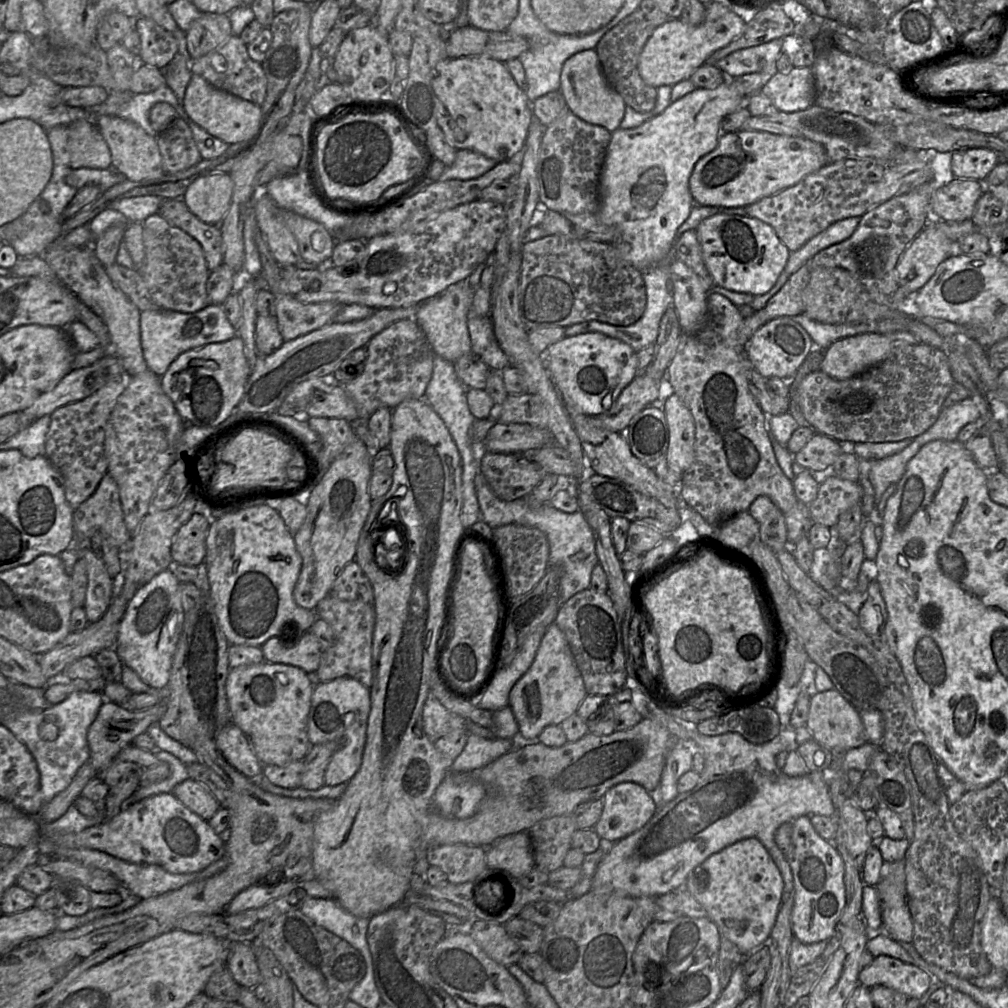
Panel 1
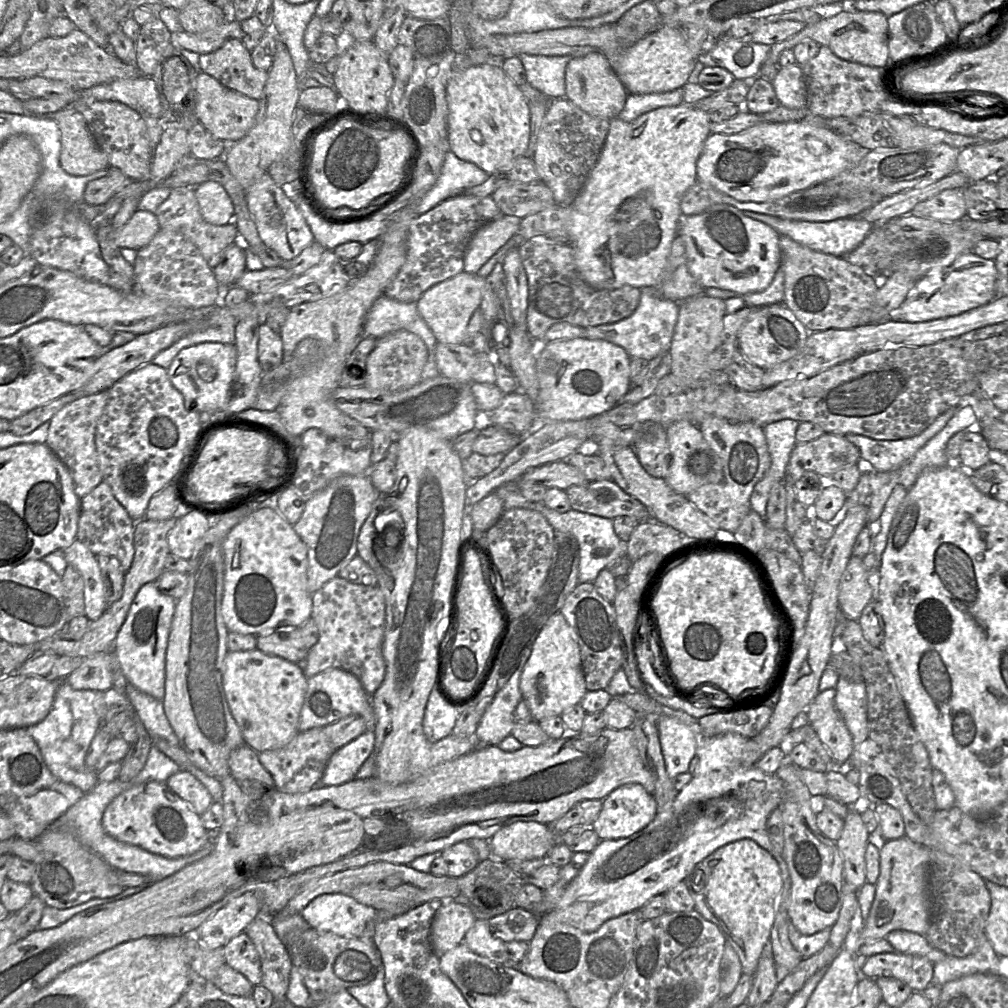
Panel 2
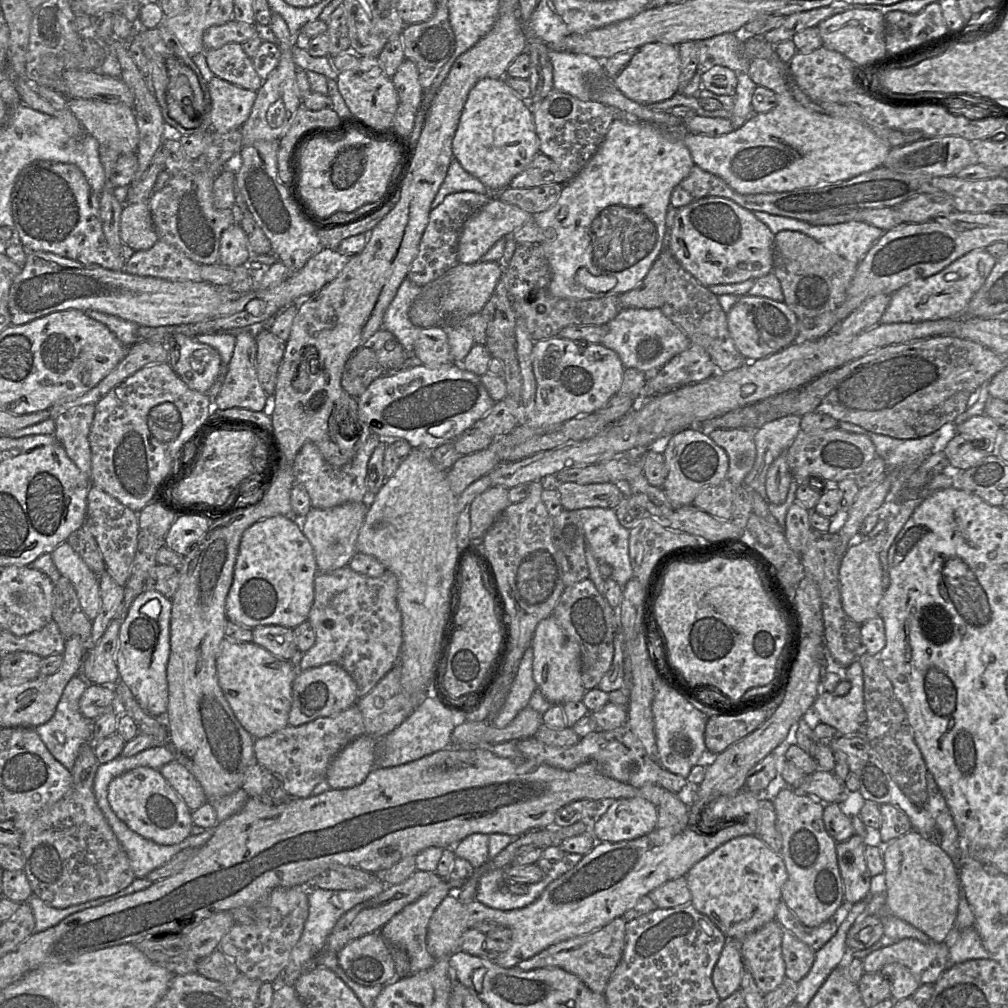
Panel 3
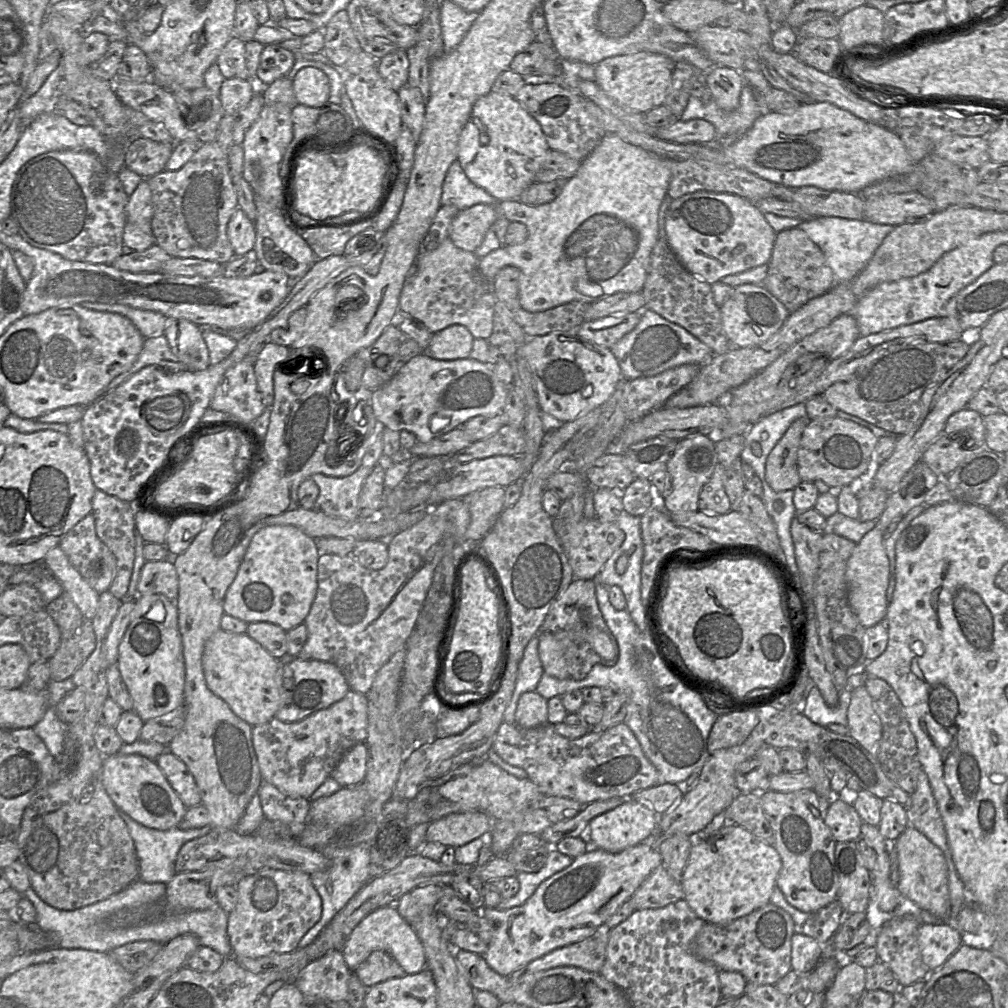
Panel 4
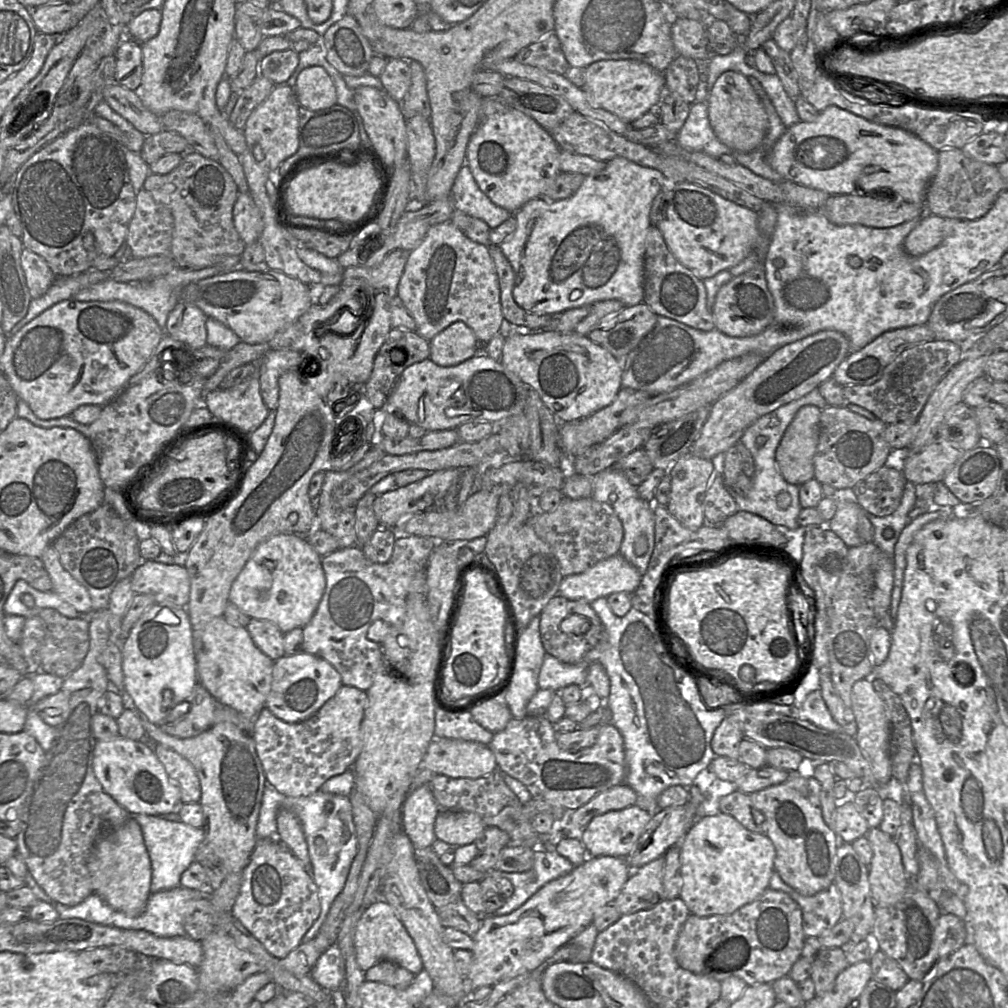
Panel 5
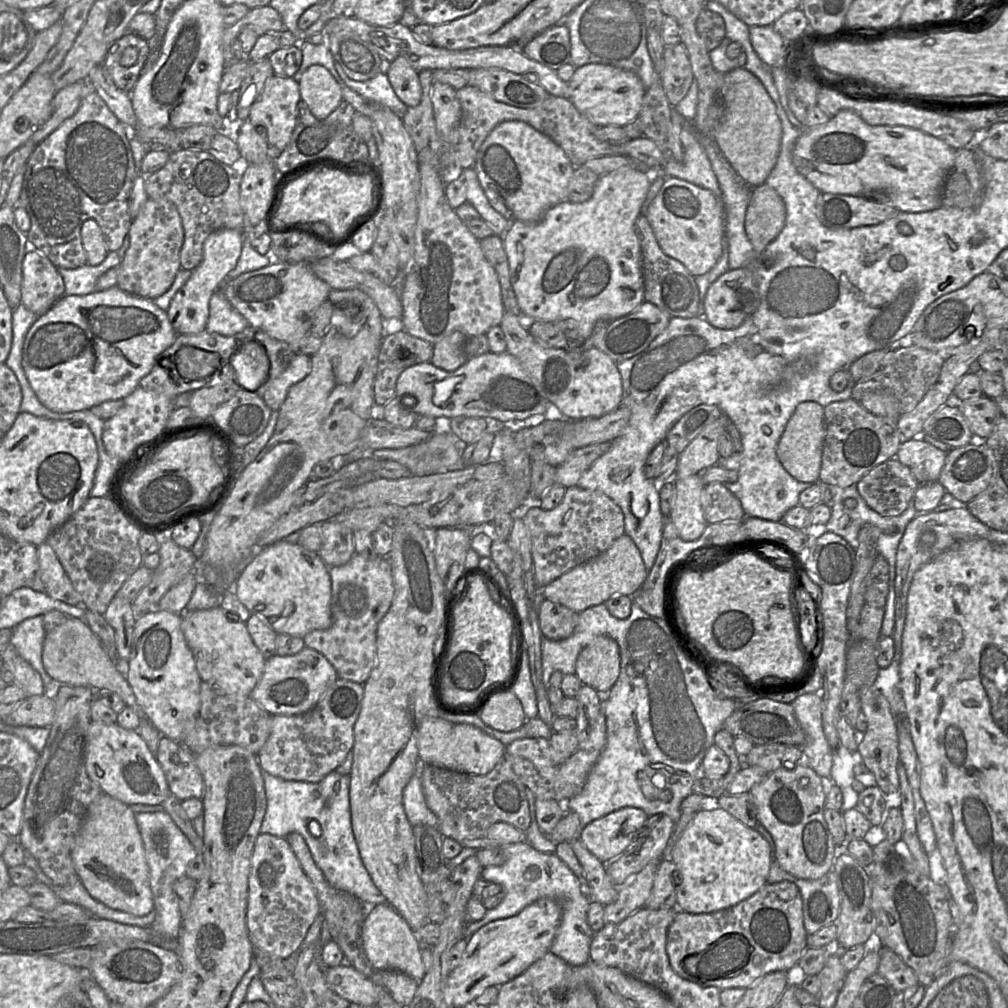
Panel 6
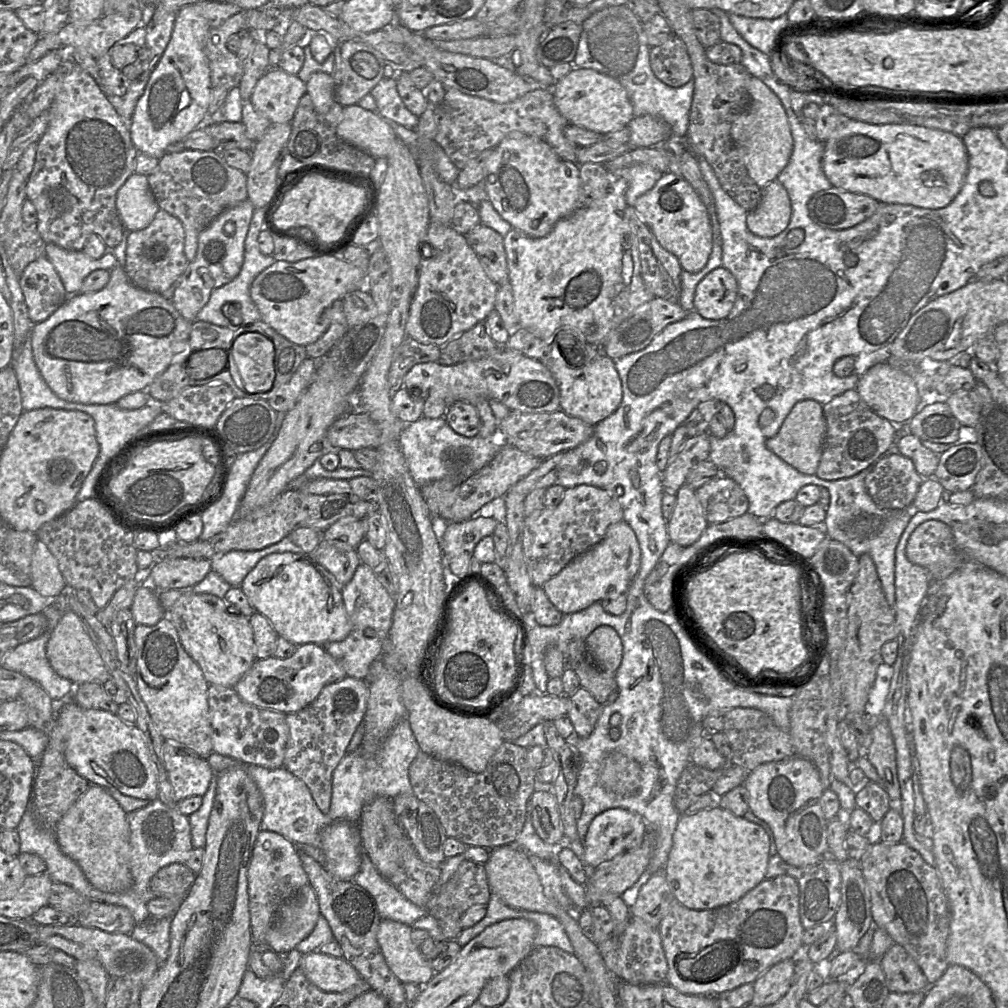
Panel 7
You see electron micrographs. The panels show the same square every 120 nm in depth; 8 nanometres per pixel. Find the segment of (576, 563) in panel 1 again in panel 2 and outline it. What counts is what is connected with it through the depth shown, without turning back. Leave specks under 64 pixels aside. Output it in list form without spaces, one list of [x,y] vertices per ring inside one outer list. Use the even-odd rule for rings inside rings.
[[[503,484],[494,490],[503,501],[504,510],[511,508],[526,508],[540,512],[556,531],[571,533],[579,544],[579,575],[580,583],[593,583],[601,570],[607,568],[618,559],[627,556],[627,542],[621,540],[615,533],[613,519],[584,513],[570,509],[564,513],[557,512],[545,506],[543,502],[527,500],[514,484]]]

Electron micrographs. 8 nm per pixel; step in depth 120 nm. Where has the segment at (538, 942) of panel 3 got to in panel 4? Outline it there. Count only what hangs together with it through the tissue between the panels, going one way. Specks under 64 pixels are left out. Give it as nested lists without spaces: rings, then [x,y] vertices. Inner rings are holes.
[[[644,843],[618,853],[610,853],[591,846],[587,852],[574,858],[570,866],[543,881],[524,904],[507,910],[483,907],[478,912],[490,922],[493,929],[492,940],[482,956],[490,968],[508,977],[531,961],[555,949],[582,941],[605,924],[618,908],[632,897],[649,874],[660,865],[663,865],[660,852]]]

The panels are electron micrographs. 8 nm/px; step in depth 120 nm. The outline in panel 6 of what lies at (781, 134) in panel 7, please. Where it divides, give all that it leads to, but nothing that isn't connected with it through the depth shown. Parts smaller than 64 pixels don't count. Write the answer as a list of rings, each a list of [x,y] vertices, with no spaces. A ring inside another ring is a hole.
[[[745,68],[725,74],[721,97],[724,111],[714,130],[714,141],[748,186],[761,186],[774,169],[781,149],[782,124],[775,103],[762,82]]]

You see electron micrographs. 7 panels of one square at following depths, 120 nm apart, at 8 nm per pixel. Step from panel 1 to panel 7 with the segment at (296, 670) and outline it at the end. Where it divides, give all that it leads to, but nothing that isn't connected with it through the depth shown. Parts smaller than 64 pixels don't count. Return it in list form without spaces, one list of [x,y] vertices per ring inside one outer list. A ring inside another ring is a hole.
[[[186,590],[167,612],[167,616],[174,624],[184,650],[199,665],[209,685],[233,688],[256,662],[256,645],[249,617],[240,614],[237,608],[224,599],[211,594],[197,594]]]

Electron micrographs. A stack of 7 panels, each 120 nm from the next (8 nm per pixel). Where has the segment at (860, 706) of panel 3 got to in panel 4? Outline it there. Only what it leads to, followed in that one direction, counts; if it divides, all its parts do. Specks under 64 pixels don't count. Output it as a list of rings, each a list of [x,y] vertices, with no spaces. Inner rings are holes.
[[[813,686],[806,698],[803,714],[813,723],[823,727],[832,723],[847,725],[851,691],[848,688],[840,691],[837,706],[831,707],[824,701],[819,688]]]

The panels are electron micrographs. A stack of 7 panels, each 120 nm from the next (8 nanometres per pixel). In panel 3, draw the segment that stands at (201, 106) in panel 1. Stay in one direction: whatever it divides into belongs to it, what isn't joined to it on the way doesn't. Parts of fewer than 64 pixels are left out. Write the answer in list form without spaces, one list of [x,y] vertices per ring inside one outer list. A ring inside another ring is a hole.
[[[213,76],[207,83],[212,130],[226,133],[240,128],[248,119],[257,92]]]

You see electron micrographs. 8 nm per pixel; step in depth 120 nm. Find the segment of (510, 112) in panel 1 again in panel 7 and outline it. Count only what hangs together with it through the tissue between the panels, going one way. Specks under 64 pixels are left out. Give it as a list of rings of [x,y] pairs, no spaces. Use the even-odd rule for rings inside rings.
[[[512,132],[493,149],[483,183],[487,198],[505,221],[530,237],[541,238],[548,235],[559,220],[581,206],[579,166],[578,163],[563,159],[543,140],[521,132]]]

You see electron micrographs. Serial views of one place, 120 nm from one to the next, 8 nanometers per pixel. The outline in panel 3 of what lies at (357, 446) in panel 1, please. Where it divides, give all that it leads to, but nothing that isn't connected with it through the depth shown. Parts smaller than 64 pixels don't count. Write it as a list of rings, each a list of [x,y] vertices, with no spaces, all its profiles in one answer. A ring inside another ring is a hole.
[[[367,502],[344,503],[328,509],[311,508],[303,520],[301,530],[311,543],[318,572],[345,567],[357,553],[357,538],[367,512]]]

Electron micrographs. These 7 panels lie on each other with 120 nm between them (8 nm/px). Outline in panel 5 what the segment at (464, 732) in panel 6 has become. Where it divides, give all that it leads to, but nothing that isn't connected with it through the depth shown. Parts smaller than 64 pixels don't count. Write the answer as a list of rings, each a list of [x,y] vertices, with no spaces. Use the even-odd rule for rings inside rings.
[[[436,737],[427,748],[422,766],[435,774],[471,779],[483,777],[498,768],[495,755],[488,745]]]

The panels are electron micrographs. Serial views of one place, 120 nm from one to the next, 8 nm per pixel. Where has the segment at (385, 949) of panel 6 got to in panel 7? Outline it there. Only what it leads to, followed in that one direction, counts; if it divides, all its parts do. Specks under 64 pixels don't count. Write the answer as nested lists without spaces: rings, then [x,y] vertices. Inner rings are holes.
[[[382,919],[377,940],[392,973],[401,983],[420,987],[428,984],[435,971],[411,938],[413,928],[398,921]]]

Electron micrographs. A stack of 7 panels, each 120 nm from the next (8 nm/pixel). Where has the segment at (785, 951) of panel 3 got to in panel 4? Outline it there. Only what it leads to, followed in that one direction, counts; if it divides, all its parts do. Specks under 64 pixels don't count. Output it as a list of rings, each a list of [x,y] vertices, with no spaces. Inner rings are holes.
[[[794,933],[791,938],[791,970],[809,974],[822,959],[823,945],[812,937]]]

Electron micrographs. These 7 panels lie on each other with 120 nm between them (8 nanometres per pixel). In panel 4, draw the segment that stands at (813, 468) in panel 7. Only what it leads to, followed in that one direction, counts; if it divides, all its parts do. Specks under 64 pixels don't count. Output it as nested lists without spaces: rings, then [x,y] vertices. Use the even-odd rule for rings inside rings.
[[[807,417],[793,421],[767,457],[765,479],[776,492],[793,490],[801,482],[797,451],[808,421]]]

